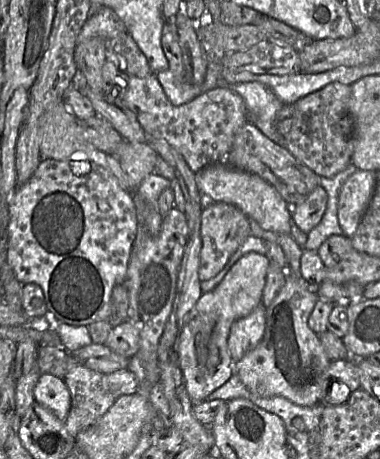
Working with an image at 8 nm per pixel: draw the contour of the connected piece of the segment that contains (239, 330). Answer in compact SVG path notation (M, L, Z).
M260 303L249 315L233 322L228 337L228 350L234 362L240 361L262 340L266 325L266 309Z

